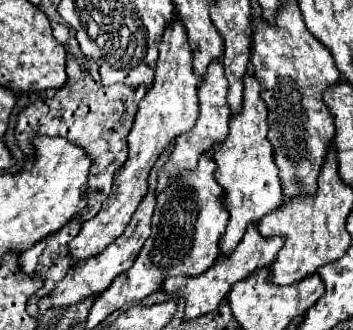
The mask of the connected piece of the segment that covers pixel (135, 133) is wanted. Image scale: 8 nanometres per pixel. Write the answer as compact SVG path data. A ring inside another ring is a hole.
M179 16L173 18L173 22L165 28L163 40L159 44L159 60L155 68L155 78L151 88L147 90L145 98L139 102L139 110L135 114L135 124L129 132L129 158L119 172L115 172L115 184L111 190L111 196L103 202L103 208L99 214L91 220L87 220L79 232L69 242L71 258L73 260L87 260L89 256L95 256L103 252L129 224L135 208L143 200L147 192L147 178L149 170L153 168L159 154L183 132L191 130L197 116L199 116L199 104L197 104L197 86L199 78L193 74L193 52L187 44L187 32L183 24L179 24Z

